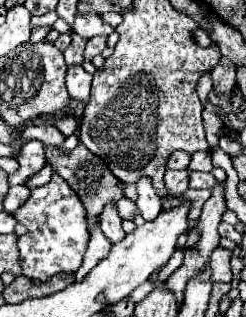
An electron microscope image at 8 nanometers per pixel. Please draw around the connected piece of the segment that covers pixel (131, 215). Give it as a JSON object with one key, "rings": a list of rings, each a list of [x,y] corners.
{"rings":[[[122,197],[117,203],[117,209],[120,217],[123,220],[131,220],[135,225],[141,225],[145,221],[141,219],[141,215],[137,215],[135,217],[136,211],[135,211],[135,205],[134,202],[131,201],[131,199],[127,199],[127,197]]]}

